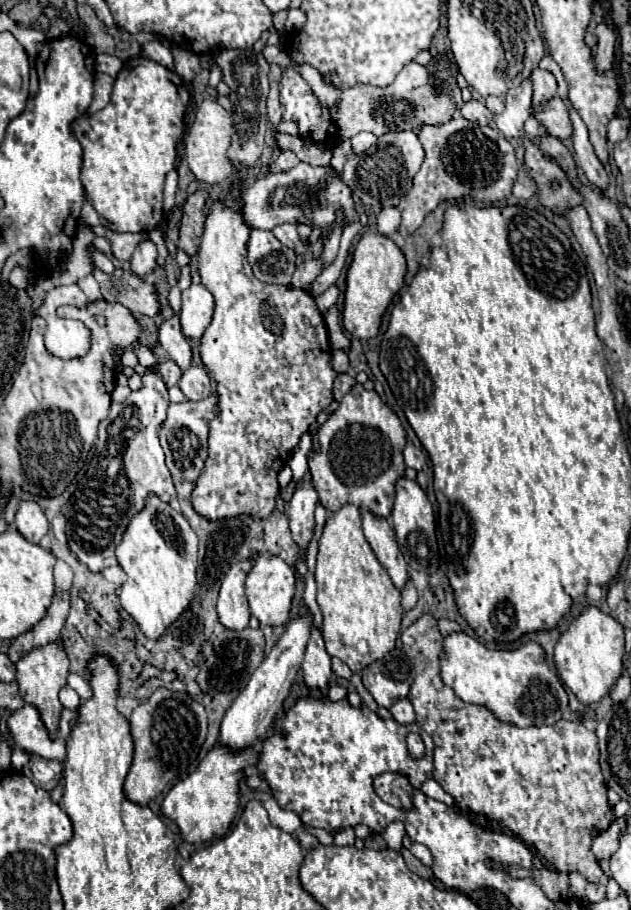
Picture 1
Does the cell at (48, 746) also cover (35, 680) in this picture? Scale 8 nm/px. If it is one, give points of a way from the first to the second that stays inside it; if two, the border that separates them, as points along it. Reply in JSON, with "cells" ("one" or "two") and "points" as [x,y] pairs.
{"cells":"two","points":[[26,704],[34,705],[35,707],[37,707],[37,709],[40,711],[43,723],[45,723],[45,727],[47,727],[51,735]]}

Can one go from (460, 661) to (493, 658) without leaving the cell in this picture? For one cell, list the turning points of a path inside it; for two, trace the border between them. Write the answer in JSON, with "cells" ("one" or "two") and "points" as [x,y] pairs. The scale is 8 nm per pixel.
{"cells":"one","points":[[477,661]]}

